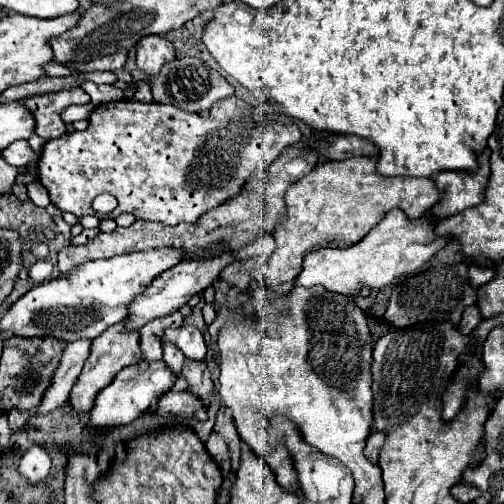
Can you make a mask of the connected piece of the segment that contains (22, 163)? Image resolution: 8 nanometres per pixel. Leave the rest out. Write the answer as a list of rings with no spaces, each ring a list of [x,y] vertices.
[[[17,140],[11,146],[7,146],[7,150],[3,150],[3,158],[7,164],[17,166],[17,168],[25,168],[31,160],[37,160],[39,156],[29,148],[27,140]]]

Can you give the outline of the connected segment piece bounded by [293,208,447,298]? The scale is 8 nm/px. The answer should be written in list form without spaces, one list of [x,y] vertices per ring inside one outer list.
[[[391,210],[361,242],[349,248],[321,248],[305,256],[303,270],[295,278],[293,286],[323,286],[329,292],[347,294],[349,298],[361,296],[365,288],[369,292],[383,290],[401,276],[411,276],[447,244],[447,238],[435,238],[433,220],[421,216],[415,222],[407,220],[401,210]]]

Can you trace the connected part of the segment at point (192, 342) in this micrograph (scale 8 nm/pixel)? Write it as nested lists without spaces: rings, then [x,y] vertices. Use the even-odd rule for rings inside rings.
[[[179,326],[179,328],[167,328],[163,332],[163,344],[169,342],[177,346],[189,360],[203,360],[205,358],[205,340],[203,334],[195,326]]]

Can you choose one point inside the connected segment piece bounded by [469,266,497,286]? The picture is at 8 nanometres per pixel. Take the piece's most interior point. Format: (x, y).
(478, 277)

